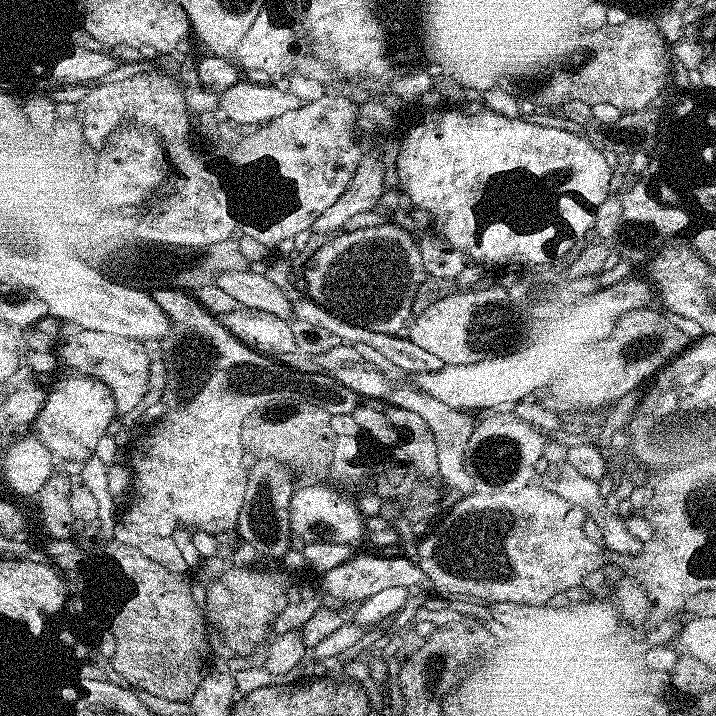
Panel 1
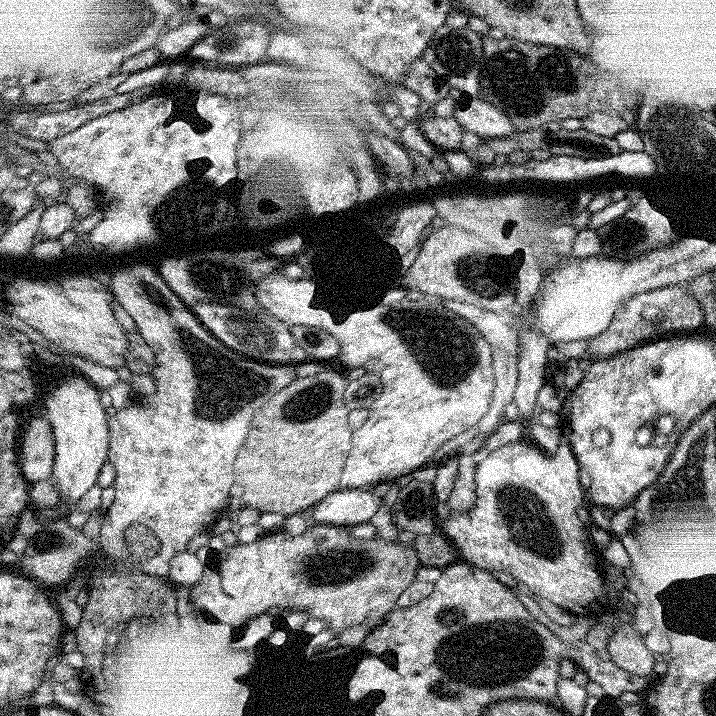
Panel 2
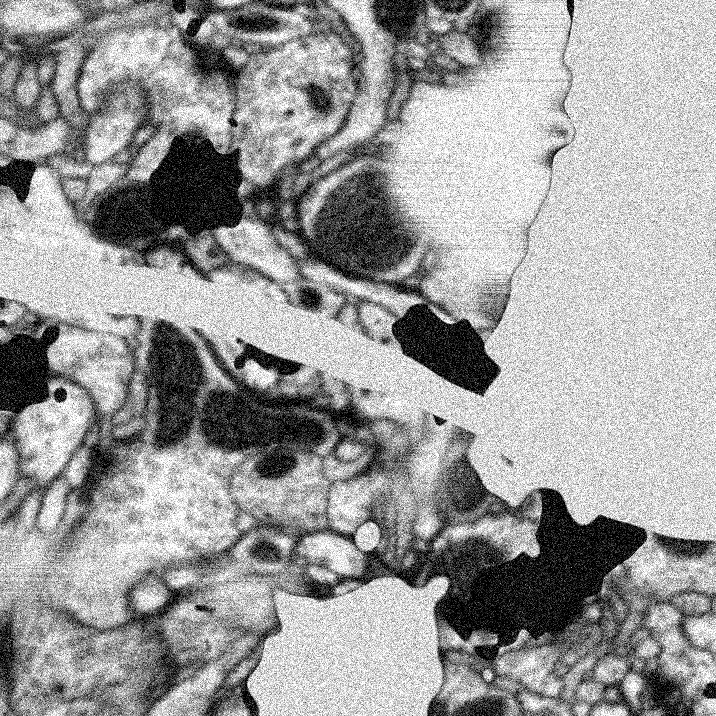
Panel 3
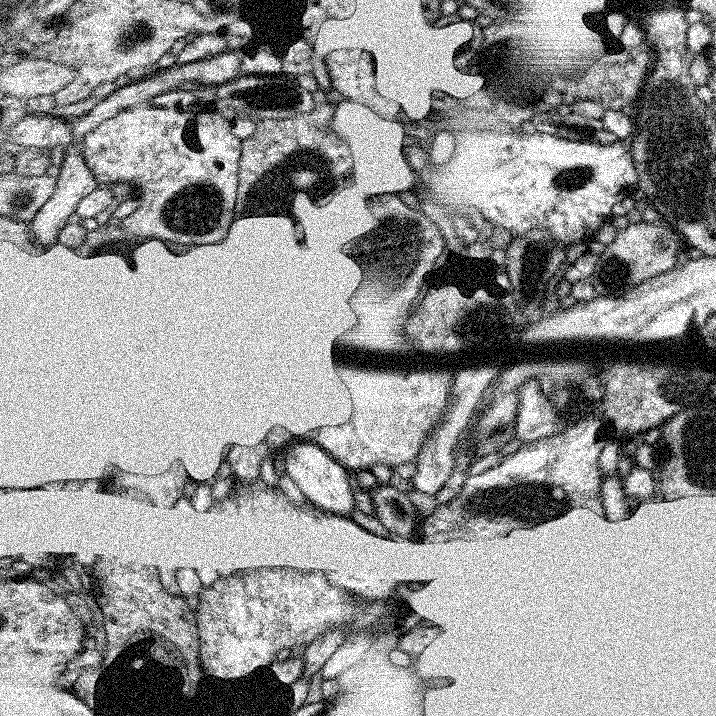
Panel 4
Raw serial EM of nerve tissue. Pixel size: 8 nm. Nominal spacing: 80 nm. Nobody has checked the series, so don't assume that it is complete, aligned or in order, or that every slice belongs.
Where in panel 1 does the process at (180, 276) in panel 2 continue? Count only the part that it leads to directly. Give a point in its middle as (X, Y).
(222, 303)

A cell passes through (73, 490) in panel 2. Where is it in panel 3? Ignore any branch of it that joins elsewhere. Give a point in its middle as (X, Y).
(50, 428)

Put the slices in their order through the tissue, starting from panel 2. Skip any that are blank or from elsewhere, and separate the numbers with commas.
2, 4, 3, 1

